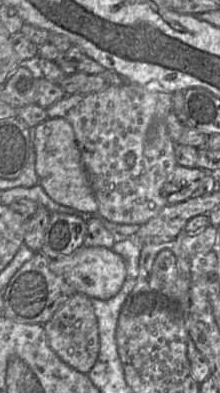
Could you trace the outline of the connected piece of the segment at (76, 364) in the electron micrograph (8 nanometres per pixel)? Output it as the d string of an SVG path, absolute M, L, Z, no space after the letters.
M75 292L43 326L49 346L56 355L73 369L87 374L96 363L99 353L97 318L90 297Z

